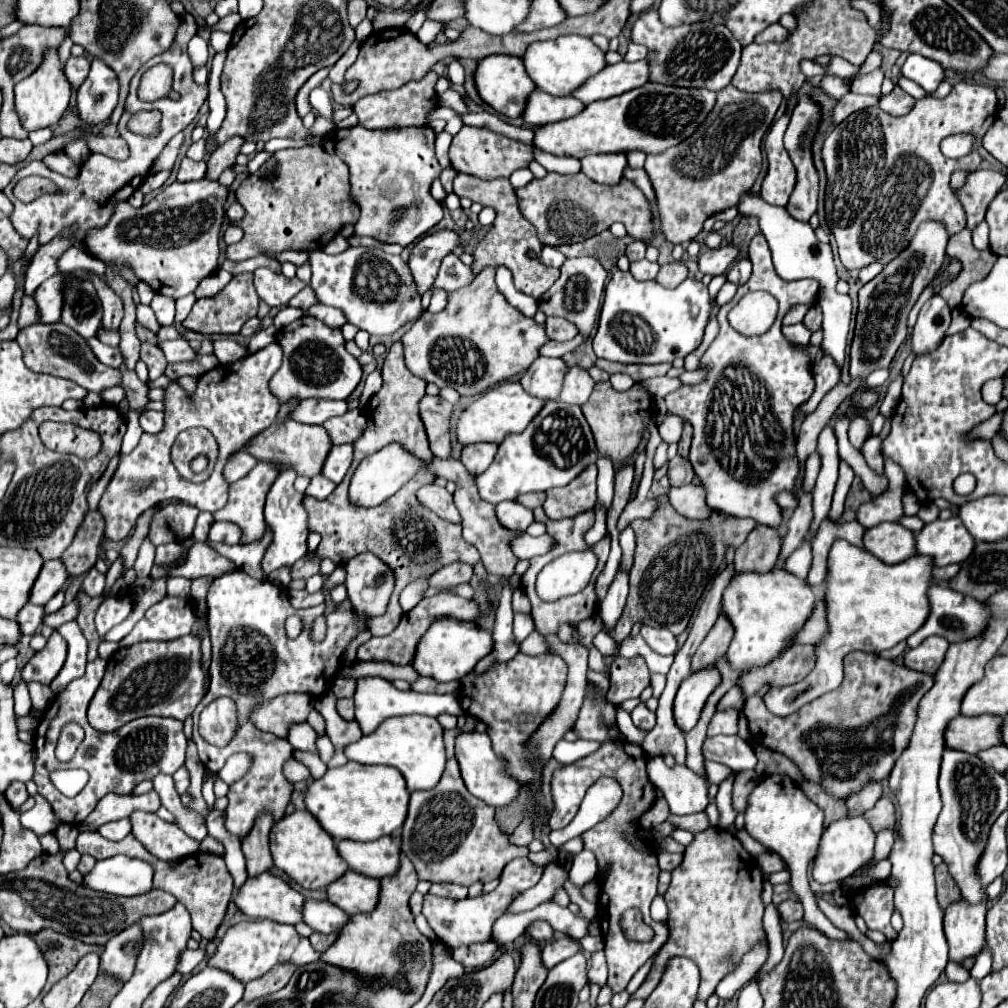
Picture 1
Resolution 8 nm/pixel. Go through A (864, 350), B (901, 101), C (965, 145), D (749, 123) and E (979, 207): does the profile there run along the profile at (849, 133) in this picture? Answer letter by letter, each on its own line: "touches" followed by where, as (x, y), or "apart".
A: touches (914, 236)
B: touches (895, 115)
C: touches (954, 134)
D: apart
E: touches (961, 206)

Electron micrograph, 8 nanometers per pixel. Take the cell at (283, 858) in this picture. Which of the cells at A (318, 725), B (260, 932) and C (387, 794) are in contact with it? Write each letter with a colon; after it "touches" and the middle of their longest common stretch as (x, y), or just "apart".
A: apart
B: apart
C: touches (321, 825)

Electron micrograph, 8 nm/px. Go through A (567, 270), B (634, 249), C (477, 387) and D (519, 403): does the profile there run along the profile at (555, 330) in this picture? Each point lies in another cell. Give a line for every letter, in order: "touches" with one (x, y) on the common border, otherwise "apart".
A: touches (567, 320)
B: apart
C: touches (546, 332)
D: apart

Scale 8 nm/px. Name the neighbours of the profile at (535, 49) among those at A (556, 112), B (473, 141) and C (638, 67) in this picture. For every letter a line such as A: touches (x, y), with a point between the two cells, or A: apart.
A: touches (552, 94)
B: apart
C: touches (589, 78)

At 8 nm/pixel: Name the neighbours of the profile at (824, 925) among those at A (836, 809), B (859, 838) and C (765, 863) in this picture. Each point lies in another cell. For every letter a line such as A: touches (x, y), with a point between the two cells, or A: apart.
A: touches (823, 814)
B: touches (818, 845)
C: touches (778, 854)

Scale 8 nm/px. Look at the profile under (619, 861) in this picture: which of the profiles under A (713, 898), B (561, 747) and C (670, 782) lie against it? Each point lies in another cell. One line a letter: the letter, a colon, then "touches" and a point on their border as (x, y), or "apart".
A: touches (666, 940)
B: touches (587, 755)
C: touches (650, 776)

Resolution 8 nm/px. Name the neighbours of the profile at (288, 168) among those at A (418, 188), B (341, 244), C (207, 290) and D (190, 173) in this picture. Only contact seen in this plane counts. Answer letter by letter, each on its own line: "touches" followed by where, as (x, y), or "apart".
A: touches (351, 185)
B: touches (330, 240)
C: apart
D: apart

